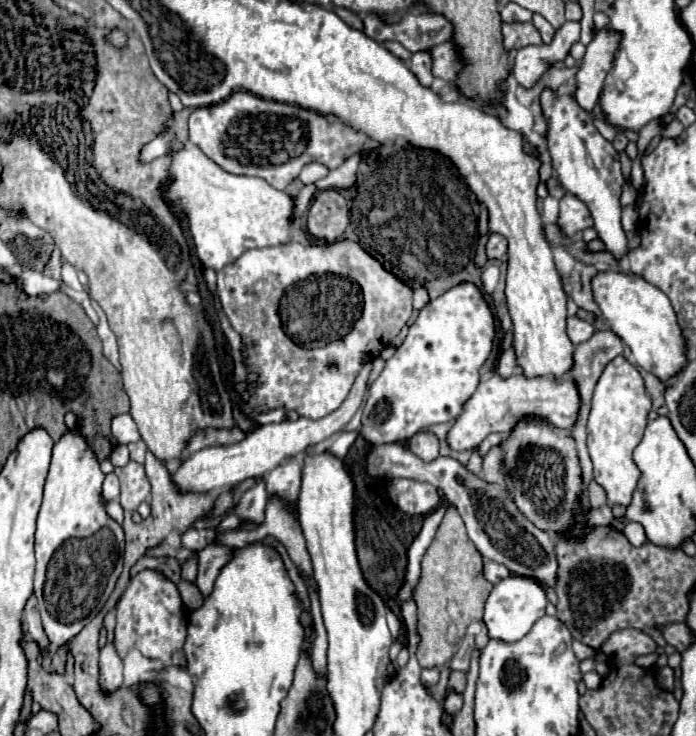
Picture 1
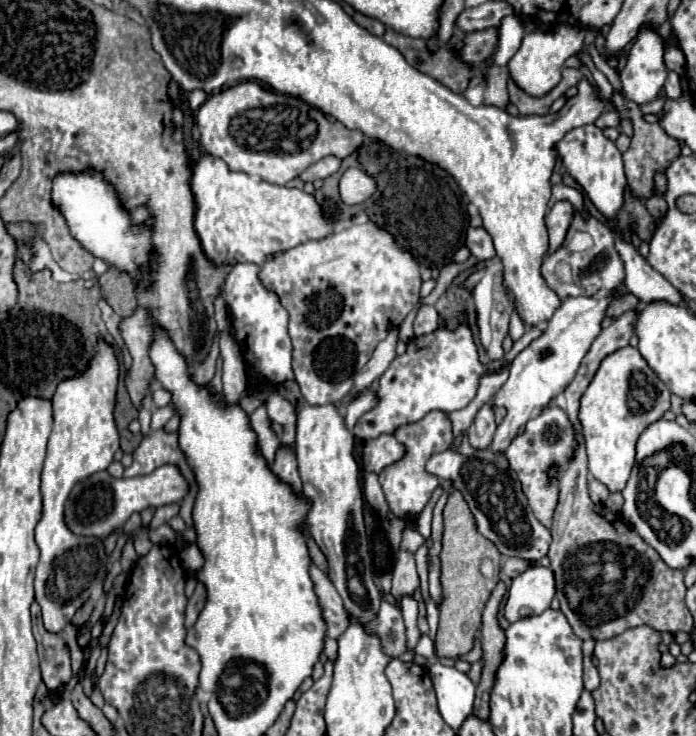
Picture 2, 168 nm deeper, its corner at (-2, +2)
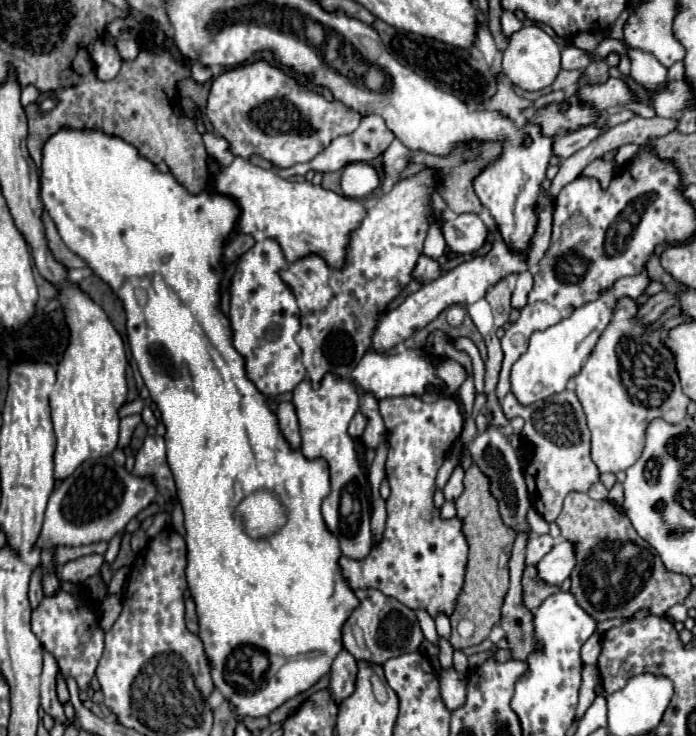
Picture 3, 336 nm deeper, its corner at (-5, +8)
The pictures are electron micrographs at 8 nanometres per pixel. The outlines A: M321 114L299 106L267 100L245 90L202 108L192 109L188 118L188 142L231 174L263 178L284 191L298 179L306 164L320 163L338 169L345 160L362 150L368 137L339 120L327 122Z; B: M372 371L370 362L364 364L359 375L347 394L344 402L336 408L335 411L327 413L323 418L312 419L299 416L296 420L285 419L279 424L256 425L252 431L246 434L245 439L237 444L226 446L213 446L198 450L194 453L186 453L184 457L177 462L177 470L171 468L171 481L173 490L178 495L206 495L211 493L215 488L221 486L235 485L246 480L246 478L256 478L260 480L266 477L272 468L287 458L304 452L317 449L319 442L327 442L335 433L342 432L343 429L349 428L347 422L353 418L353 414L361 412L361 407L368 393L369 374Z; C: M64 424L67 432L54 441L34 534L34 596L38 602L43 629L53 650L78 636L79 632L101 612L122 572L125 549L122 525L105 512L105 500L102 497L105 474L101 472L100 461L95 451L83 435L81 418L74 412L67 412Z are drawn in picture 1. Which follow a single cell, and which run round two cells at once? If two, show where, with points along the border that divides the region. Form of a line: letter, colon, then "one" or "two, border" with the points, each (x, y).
A: one
B: one
C: one

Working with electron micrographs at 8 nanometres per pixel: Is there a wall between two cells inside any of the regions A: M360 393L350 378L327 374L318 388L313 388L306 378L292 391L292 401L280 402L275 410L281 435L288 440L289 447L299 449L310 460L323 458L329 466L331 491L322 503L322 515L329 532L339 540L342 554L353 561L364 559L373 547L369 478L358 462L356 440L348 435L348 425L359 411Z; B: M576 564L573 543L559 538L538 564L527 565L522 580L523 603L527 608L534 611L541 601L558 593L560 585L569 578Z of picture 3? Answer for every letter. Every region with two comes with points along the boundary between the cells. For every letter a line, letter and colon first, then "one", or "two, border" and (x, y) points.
A: two, border (291, 401), (295, 408), (300, 434), (299, 448)
B: two, border (537, 564), (536, 575), (542, 581), (559, 585)

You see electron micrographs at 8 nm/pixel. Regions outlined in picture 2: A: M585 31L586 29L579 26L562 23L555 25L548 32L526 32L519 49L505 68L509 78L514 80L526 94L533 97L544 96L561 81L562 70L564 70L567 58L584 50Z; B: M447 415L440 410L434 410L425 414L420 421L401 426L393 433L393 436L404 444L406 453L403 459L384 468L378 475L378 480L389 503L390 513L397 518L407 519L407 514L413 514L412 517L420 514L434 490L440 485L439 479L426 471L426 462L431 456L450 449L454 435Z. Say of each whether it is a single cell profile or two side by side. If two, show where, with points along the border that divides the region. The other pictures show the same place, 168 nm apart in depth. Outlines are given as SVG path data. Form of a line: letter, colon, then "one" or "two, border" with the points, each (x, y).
A: one
B: one

